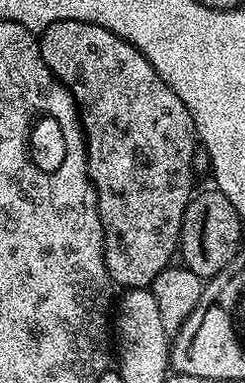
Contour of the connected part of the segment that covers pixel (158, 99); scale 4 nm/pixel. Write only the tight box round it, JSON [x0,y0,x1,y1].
[38,19,197,289]

